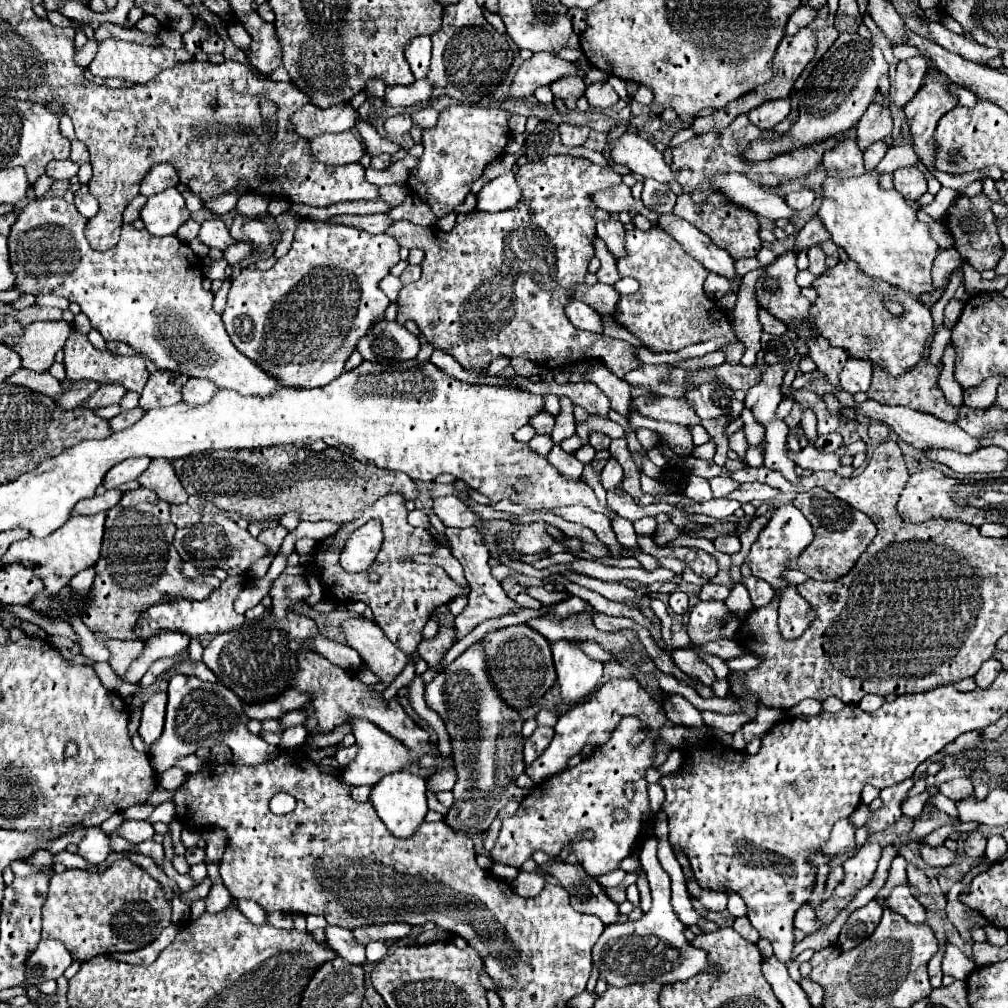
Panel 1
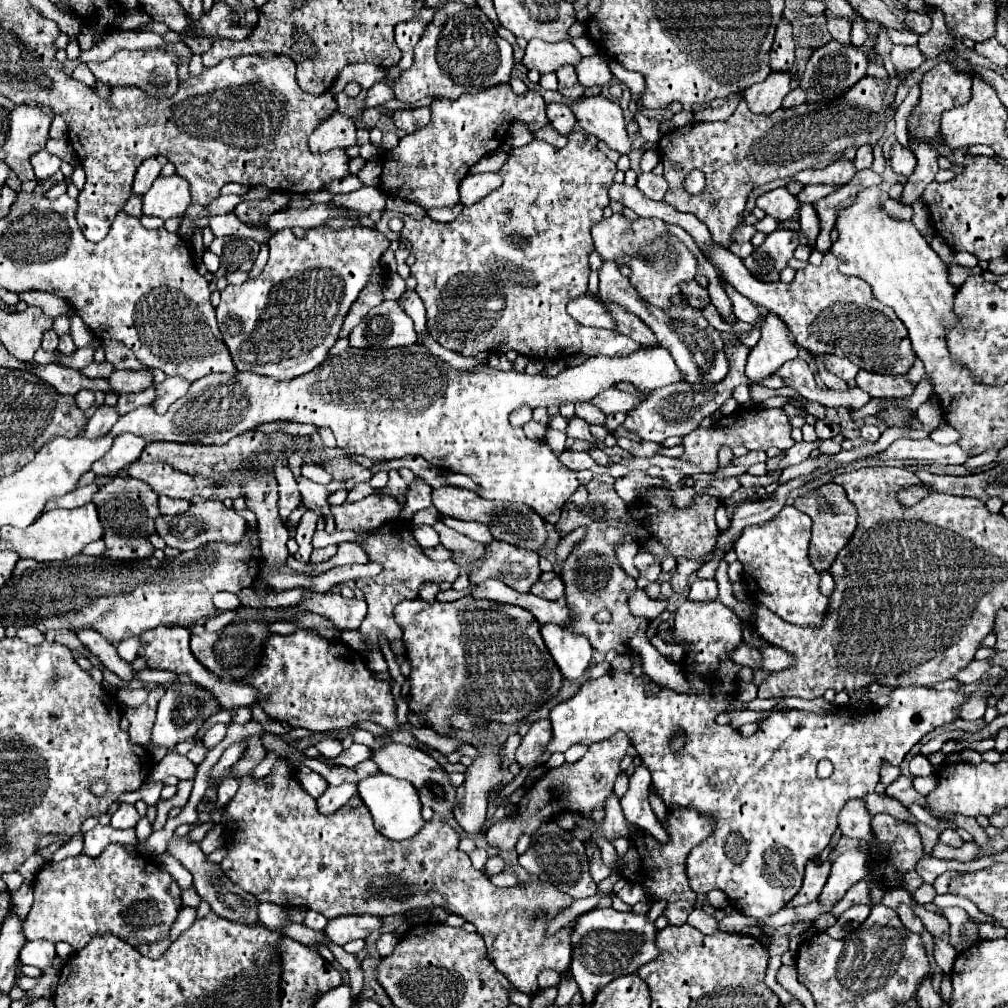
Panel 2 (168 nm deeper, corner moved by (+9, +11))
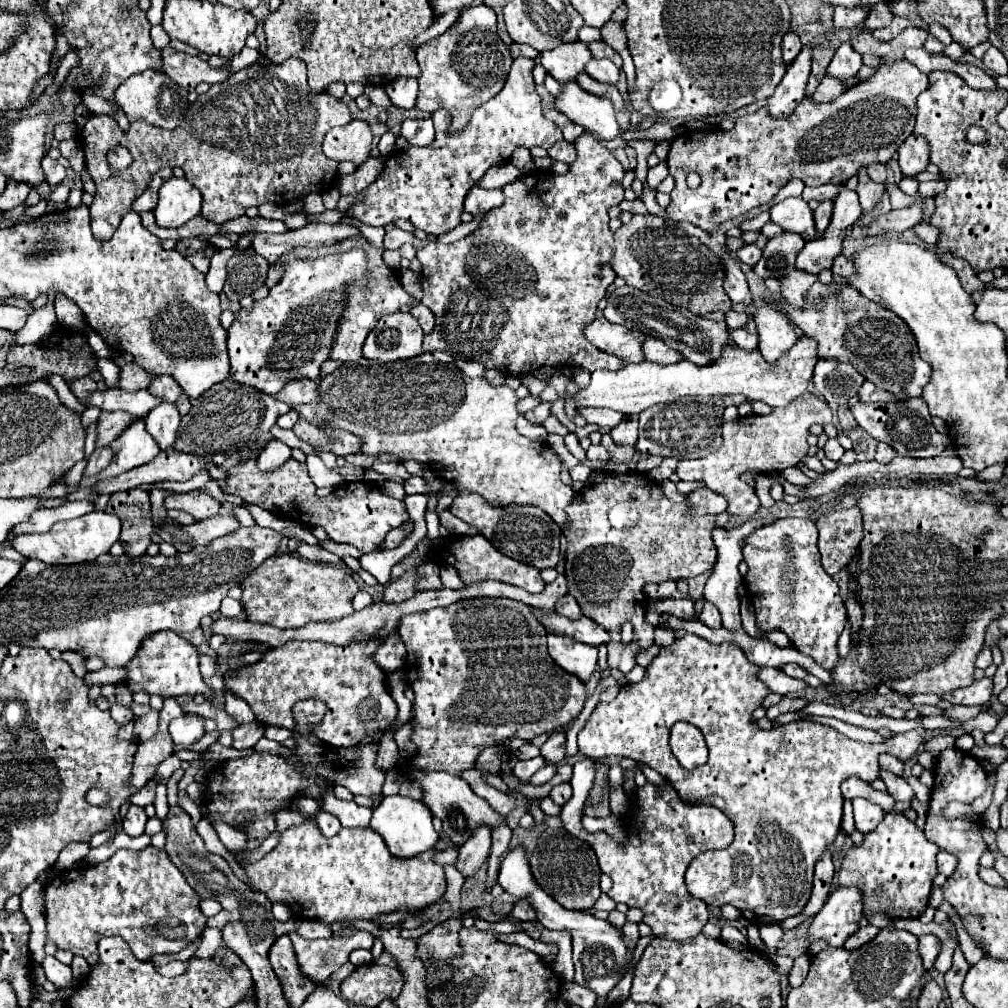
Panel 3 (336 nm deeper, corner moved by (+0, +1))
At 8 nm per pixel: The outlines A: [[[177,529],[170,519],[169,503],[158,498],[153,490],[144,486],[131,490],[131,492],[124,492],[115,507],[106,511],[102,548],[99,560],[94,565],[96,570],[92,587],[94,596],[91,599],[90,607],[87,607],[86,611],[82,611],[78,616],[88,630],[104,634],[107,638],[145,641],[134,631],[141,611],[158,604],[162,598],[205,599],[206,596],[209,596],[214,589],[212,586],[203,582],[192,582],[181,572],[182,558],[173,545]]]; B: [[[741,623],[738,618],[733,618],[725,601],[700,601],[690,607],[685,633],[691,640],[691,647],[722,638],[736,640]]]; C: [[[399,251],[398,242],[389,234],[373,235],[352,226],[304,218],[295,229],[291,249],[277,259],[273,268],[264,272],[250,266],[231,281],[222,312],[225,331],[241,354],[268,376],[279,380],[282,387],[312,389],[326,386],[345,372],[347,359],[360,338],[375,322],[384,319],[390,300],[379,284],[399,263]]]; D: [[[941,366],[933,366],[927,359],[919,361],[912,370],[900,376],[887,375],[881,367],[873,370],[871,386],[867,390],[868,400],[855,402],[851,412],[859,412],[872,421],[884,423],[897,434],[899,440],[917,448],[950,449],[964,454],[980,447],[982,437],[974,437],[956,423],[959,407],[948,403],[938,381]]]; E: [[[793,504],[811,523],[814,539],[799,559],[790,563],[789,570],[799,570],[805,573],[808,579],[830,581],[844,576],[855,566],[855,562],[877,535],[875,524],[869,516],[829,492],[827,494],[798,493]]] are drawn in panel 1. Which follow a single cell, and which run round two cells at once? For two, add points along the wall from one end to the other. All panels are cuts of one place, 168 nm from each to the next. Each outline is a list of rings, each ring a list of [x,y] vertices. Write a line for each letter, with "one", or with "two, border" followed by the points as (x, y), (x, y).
A: one
B: one
C: one
D: two, border (869, 399), (885, 404), (911, 407), (935, 415), (939, 419), (955, 423)
E: one

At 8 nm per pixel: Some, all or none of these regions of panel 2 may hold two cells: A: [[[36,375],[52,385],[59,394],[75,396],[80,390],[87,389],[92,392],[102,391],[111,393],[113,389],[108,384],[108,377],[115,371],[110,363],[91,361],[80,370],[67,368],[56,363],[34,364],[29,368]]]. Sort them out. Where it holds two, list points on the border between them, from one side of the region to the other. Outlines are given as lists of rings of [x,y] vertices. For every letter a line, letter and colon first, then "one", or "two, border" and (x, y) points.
A: two, border (80, 370), (81, 374), (89, 378), (102, 377), (106, 379)

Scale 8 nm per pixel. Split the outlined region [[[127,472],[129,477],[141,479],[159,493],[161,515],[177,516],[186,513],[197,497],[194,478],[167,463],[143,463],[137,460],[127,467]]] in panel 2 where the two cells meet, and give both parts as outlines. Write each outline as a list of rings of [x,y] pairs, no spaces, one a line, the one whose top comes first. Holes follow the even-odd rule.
[[[137,460],[127,467],[127,472],[129,477],[146,482],[159,495],[188,501],[194,501],[197,497],[194,478],[167,463],[143,463]]]
[[[159,495],[158,506],[161,515],[177,516],[186,513],[191,508],[191,502],[186,499],[172,499],[166,495]]]

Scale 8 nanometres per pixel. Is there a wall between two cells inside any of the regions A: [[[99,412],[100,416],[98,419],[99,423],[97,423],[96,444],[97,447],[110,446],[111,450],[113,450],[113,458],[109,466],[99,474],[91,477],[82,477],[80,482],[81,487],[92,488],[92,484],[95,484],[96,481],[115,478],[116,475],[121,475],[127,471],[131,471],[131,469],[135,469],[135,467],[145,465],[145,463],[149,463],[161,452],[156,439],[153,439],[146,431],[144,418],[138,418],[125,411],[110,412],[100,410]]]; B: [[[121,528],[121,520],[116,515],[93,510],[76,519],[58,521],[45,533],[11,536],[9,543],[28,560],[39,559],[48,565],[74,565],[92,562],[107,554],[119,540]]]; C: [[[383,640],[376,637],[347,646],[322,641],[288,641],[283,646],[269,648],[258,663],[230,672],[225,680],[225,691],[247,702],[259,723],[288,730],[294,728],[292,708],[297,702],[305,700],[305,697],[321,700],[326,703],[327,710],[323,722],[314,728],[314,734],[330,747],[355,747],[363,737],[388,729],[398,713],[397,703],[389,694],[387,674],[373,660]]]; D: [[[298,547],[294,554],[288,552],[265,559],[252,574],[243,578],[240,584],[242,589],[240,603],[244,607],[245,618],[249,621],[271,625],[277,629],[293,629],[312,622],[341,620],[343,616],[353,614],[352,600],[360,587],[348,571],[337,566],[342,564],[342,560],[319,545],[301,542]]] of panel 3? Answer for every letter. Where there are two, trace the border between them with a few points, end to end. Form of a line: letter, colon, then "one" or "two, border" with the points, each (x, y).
A: two, border (137, 417), (123, 430), (110, 445)
B: one
C: one
D: two, border (295, 553), (309, 560), (328, 562), (336, 566)

